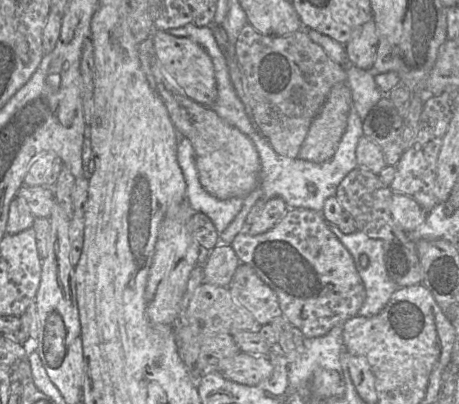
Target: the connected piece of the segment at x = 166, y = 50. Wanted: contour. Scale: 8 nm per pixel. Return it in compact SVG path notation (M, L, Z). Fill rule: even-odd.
M162 30L154 31L153 45L163 71L173 83L191 100L211 107L217 99L217 83L209 54L191 39L173 36Z

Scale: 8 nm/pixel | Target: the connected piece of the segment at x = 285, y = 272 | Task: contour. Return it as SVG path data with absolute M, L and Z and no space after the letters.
M288 209L284 217L272 229L255 236L249 235L246 231L243 231L235 236L230 246L235 251L240 263L250 266L258 277L276 293L282 315L293 326L298 328L305 338L321 337L327 334L333 327L343 325L348 319L358 315L358 311L366 297L363 282L358 274L351 254L331 232L328 223L321 213L309 209Z

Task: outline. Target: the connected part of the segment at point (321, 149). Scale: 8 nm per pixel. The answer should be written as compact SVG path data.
M347 83L334 85L322 109L310 125L298 158L314 163L330 160L346 130L352 107L351 90Z

